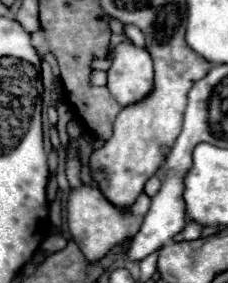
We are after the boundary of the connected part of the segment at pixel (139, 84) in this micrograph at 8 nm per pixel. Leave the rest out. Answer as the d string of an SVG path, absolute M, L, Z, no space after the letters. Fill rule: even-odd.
M129 41L119 43L111 53L107 89L125 107L143 99L153 87L153 61L147 49Z

